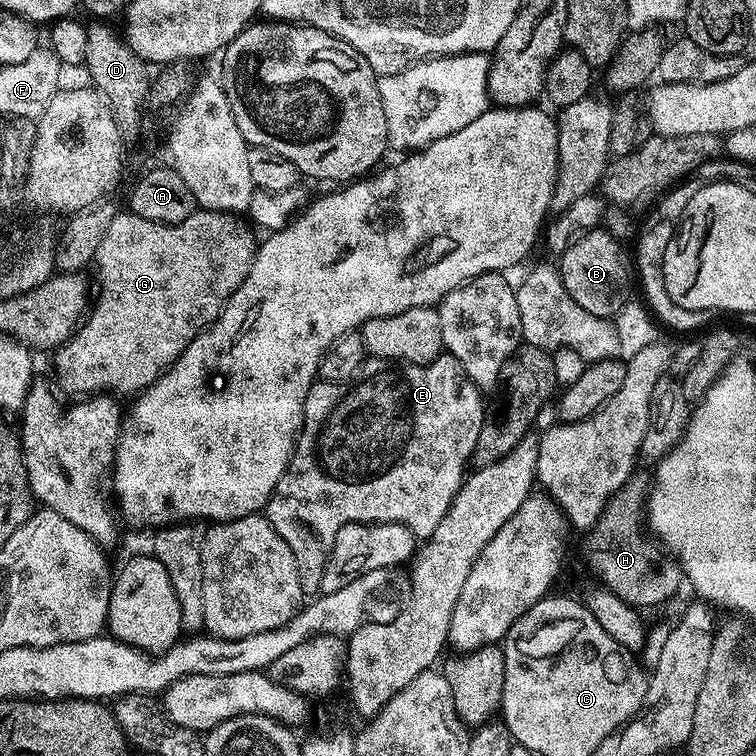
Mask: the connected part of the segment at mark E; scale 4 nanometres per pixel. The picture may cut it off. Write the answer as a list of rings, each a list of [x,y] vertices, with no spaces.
[[[441,354],[434,362],[429,364],[402,364],[395,360],[365,359],[360,365],[359,372],[347,382],[335,384],[329,380],[320,380],[313,383],[308,397],[304,403],[304,423],[300,425],[300,431],[296,437],[296,450],[293,452],[282,478],[278,478],[278,486],[272,491],[272,497],[268,500],[266,515],[268,521],[274,526],[274,530],[284,539],[286,546],[294,554],[294,562],[298,566],[298,582],[306,594],[320,592],[322,582],[322,570],[326,566],[328,556],[332,553],[334,538],[338,530],[347,524],[404,524],[417,538],[427,538],[438,530],[438,524],[442,518],[446,518],[446,512],[450,510],[456,495],[463,487],[466,473],[470,468],[470,461],[474,454],[474,446],[478,442],[478,434],[482,434],[484,417],[484,400],[481,389],[470,382],[466,370],[462,370],[462,362],[458,358],[447,354]]]

